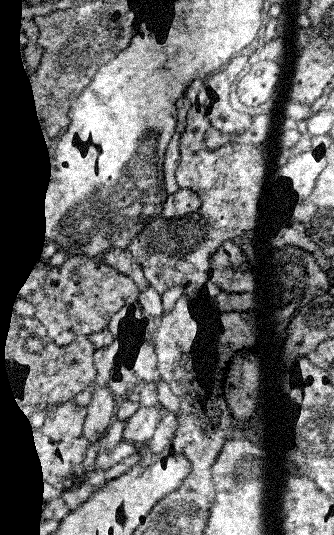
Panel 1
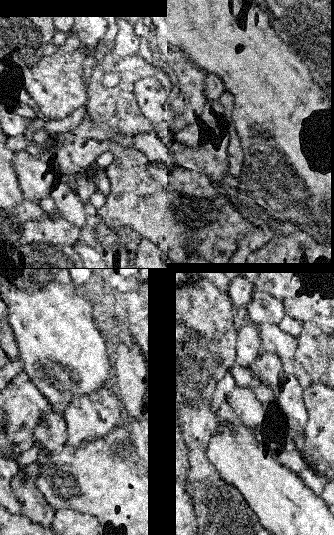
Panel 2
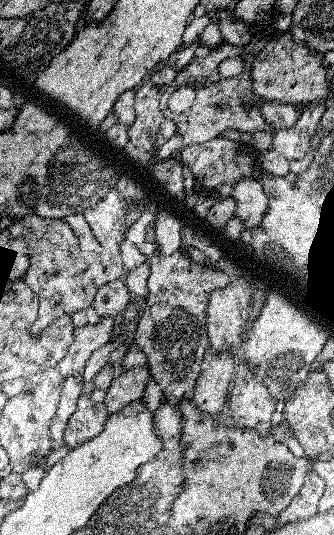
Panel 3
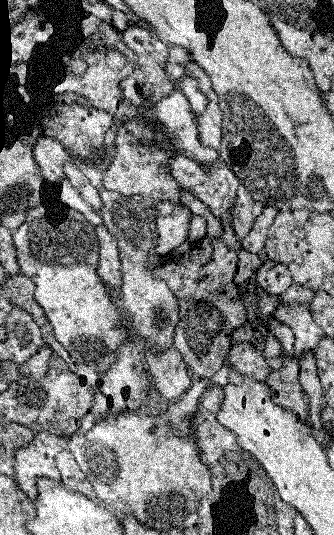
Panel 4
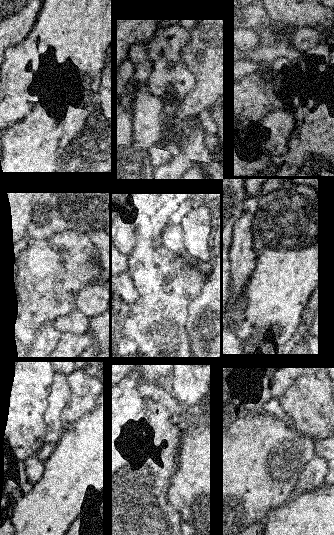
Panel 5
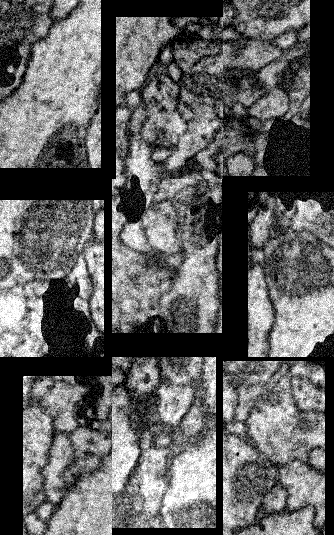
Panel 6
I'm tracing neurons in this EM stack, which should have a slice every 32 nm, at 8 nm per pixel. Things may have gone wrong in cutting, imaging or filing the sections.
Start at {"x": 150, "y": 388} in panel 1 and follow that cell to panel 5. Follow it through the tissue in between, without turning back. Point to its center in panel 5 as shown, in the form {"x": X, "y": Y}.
{"x": 126, "y": 348}

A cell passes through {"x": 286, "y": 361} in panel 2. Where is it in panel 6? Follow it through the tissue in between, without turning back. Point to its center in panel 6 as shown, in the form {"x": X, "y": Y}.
{"x": 61, "y": 403}

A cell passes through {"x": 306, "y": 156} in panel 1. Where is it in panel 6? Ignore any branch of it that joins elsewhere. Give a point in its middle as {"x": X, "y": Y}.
{"x": 241, "y": 167}

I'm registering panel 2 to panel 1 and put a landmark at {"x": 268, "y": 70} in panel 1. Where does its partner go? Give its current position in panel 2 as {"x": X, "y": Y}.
{"x": 145, "y": 85}

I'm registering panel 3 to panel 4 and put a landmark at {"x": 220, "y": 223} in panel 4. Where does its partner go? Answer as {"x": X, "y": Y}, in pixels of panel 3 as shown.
{"x": 130, "y": 233}

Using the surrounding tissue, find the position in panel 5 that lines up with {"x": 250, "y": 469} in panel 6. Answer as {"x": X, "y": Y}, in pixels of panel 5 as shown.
{"x": 287, "y": 448}

